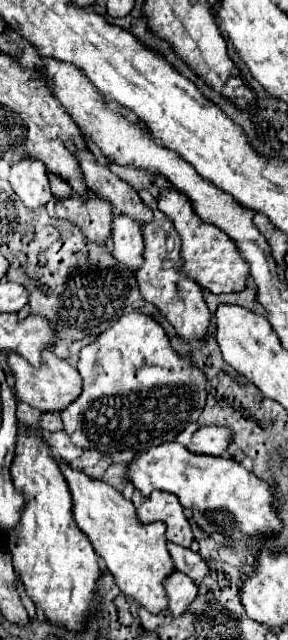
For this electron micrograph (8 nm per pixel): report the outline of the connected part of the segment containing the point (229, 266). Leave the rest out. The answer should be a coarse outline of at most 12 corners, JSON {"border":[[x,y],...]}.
{"border":[[163,187],[181,235],[181,273],[213,293],[241,291],[249,265],[227,233]]}

